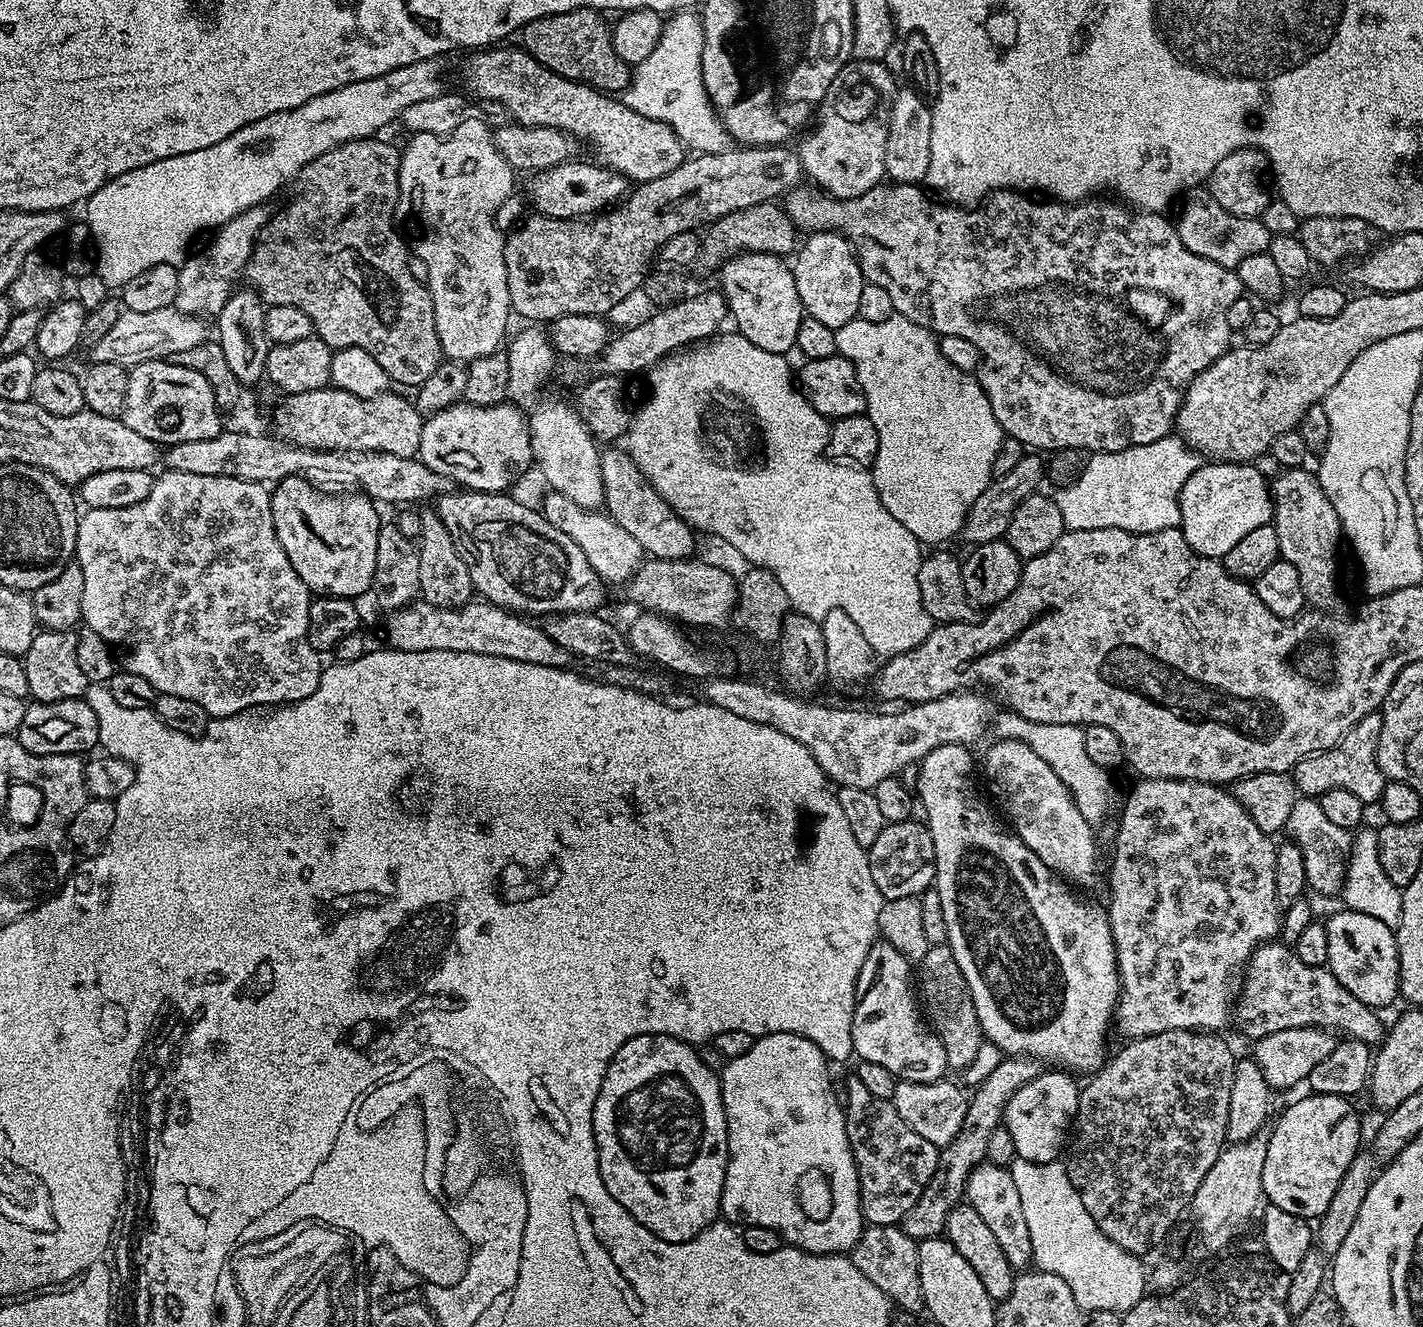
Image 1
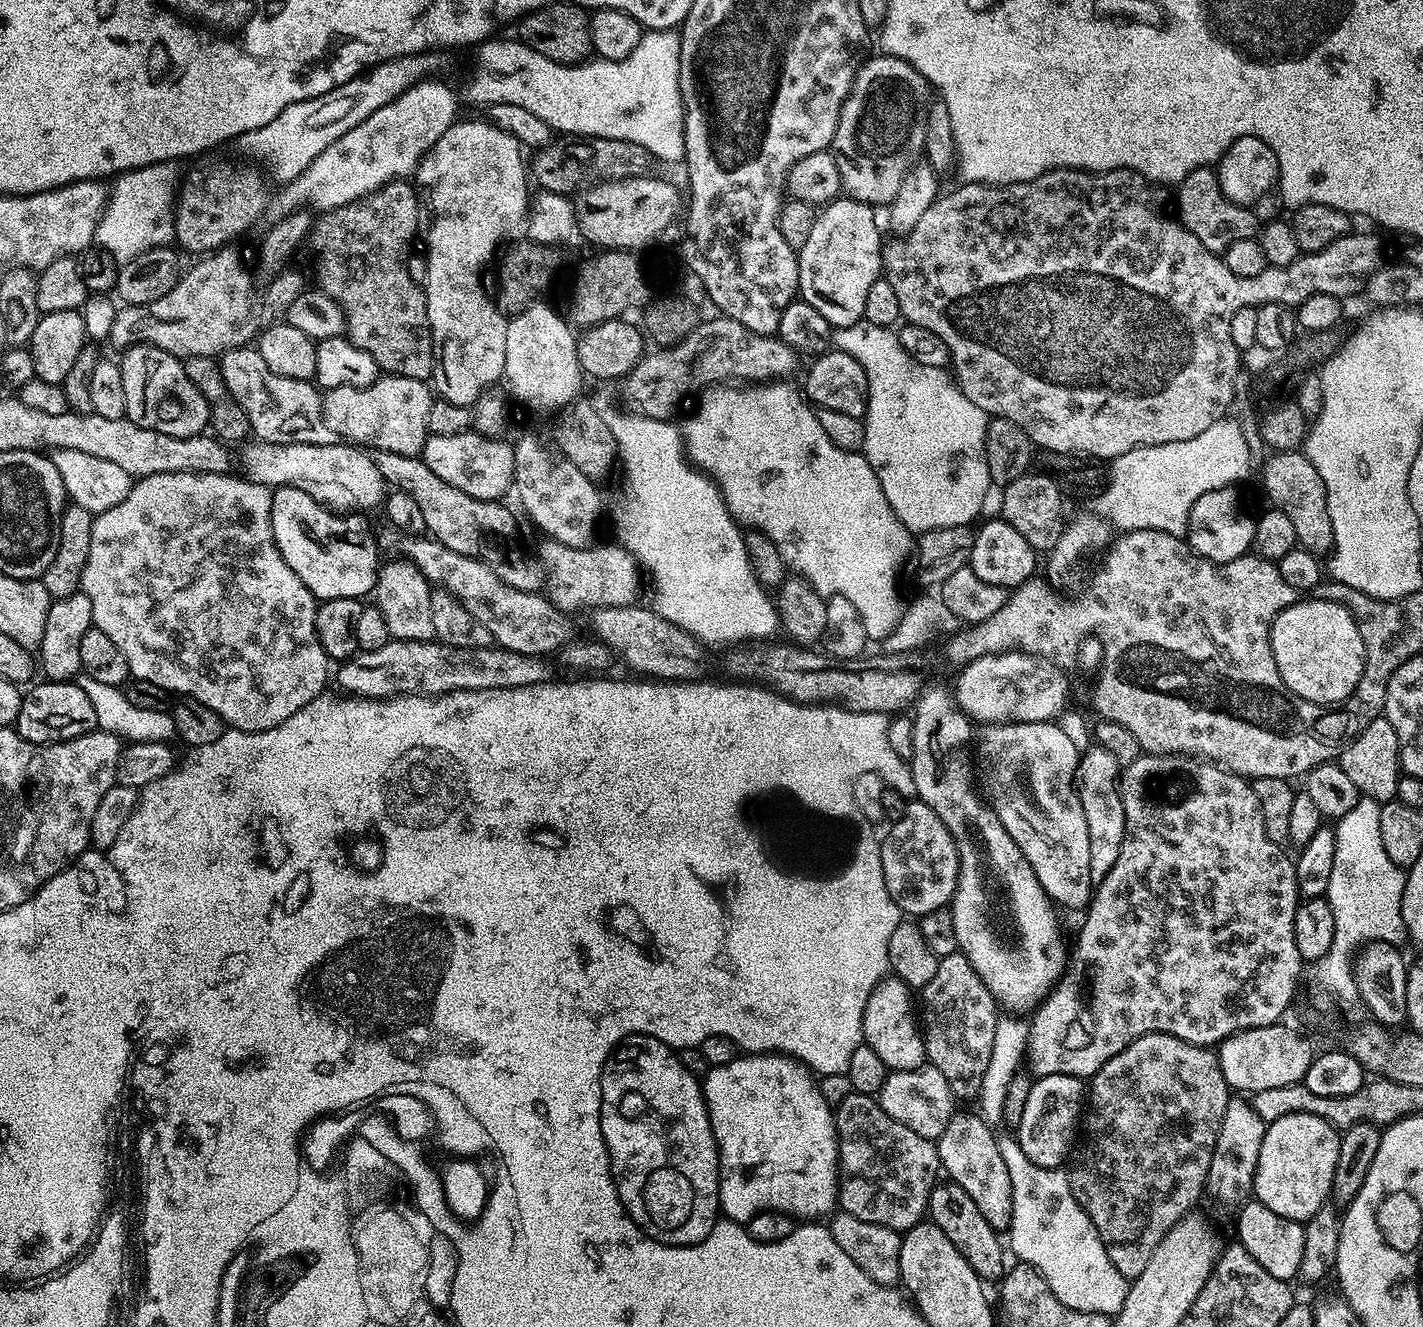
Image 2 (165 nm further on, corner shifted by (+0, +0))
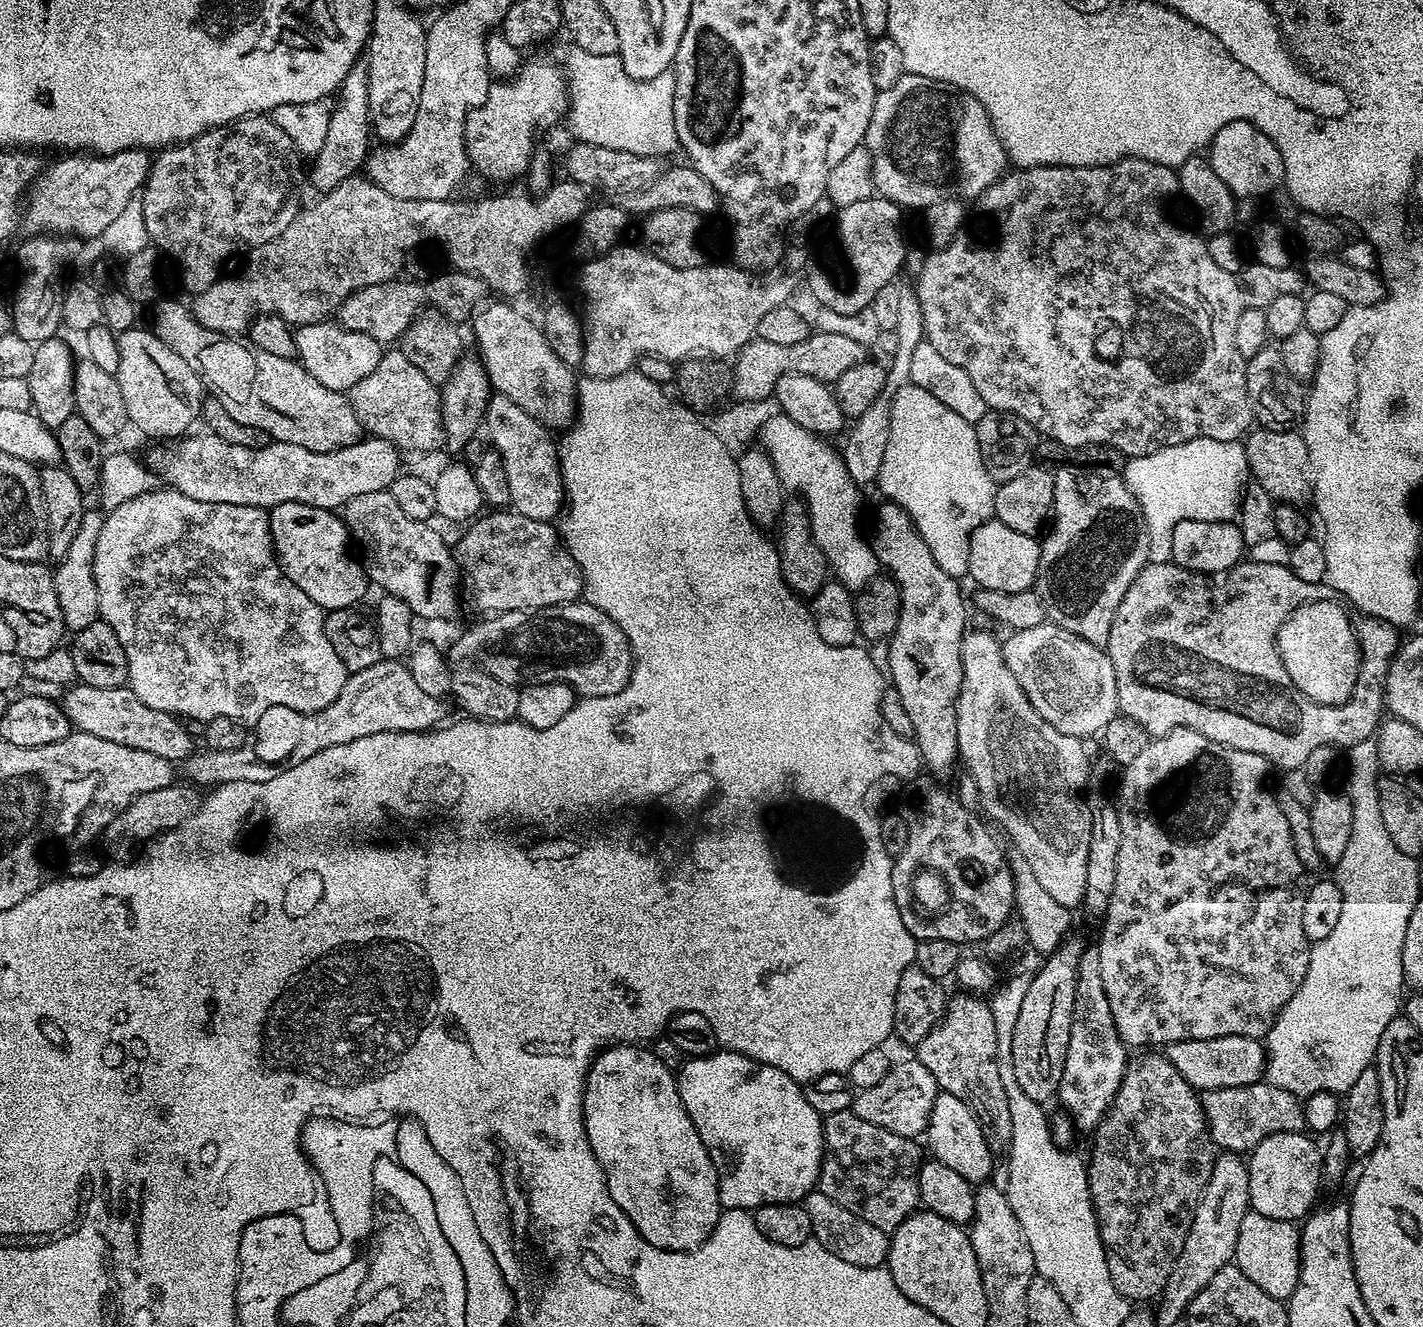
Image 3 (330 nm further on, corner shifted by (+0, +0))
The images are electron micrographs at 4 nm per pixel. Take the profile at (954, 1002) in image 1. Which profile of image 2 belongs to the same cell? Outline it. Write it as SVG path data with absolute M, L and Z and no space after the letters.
M959 950L938 959L938 970L934 970L934 978L926 982L922 996L922 1035L927 1063L946 1078L957 1101L975 1101L982 1090L982 1078L986 1078L986 1066L990 1066L990 1054L994 1050L998 1001L986 990L986 982L978 978L974 966L970 966Z

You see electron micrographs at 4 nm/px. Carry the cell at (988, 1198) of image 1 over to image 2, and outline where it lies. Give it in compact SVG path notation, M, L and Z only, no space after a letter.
M964 1112L954 1114L942 1130L938 1147L940 1149L940 1166L951 1183L962 1186L971 1200L978 1205L982 1218L990 1222L997 1230L1004 1230L1012 1222L1012 1183L1010 1170L1006 1170L1006 1162L1002 1162L1002 1154L998 1150L997 1133L988 1129L988 1124L980 1116L971 1116Z

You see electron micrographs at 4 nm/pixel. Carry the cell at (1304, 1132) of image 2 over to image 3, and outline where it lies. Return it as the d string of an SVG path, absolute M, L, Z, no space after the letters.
M1303 1131L1279 1132L1270 1134L1258 1146L1252 1149L1247 1157L1248 1181L1250 1182L1250 1194L1248 1203L1251 1211L1258 1214L1266 1214L1266 1218L1278 1218L1279 1220L1291 1220L1300 1222L1313 1211L1317 1203L1316 1195L1322 1189L1321 1155L1322 1148L1311 1140L1311 1135L1303 1136Z

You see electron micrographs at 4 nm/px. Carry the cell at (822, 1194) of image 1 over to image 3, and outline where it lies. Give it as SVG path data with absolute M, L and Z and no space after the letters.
M717 1050L711 1052L709 1056L693 1056L685 1059L678 1072L678 1083L680 1085L680 1097L688 1112L691 1112L692 1121L694 1121L697 1130L704 1138L704 1145L709 1150L715 1150L717 1153L720 1151L724 1155L724 1164L722 1160L722 1167L719 1169L721 1209L743 1208L745 1210L755 1210L764 1204L794 1204L803 1201L808 1193L817 1187L820 1178L820 1166L824 1162L822 1117L820 1113L814 1110L814 1106L810 1106L810 1102L806 1102L803 1087L794 1078L790 1078L790 1074L786 1074L769 1064L760 1064L757 1060L743 1056L741 1052Z

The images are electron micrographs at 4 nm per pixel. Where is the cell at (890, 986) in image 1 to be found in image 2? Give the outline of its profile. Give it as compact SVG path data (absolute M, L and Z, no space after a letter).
M889 975L880 981L875 991L872 992L864 1011L864 1043L868 1044L882 1062L894 1072L902 1070L914 1070L925 1067L926 1057L924 1055L924 1037L921 1025L918 1023L918 1012L912 1009L913 993L905 987L904 983L897 976Z

